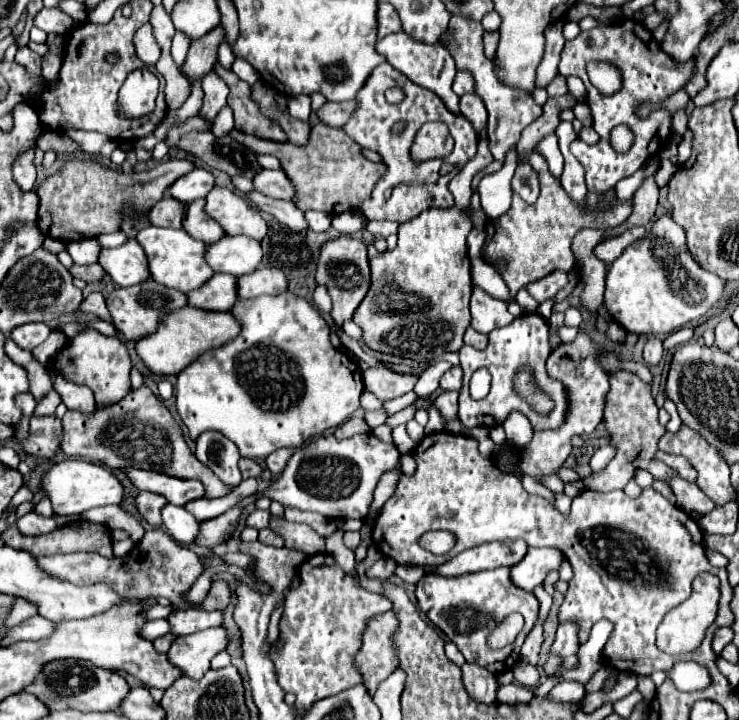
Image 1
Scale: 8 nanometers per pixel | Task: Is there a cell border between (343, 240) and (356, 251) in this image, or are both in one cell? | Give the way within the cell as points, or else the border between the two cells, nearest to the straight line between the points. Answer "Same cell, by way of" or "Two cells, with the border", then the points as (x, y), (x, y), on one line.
Same cell, by way of (350, 245)

